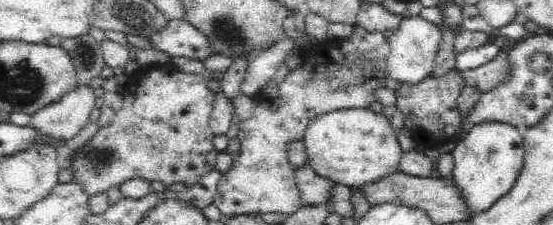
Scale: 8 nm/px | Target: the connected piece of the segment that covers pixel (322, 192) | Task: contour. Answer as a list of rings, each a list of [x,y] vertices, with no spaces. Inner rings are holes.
[[[308,165],[295,169],[295,179],[300,193],[301,207],[330,202],[331,189],[335,187],[335,182],[315,174]]]

